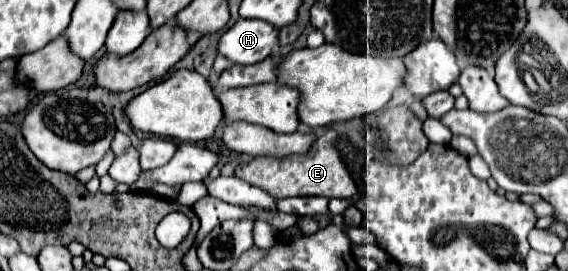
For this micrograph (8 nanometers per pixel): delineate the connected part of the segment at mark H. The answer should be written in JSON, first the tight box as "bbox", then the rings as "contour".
{"bbox":[218,19,278,65],"contour":[[[238,19],[218,41],[218,53],[236,65],[254,65],[272,53],[278,31],[260,19]]]}

